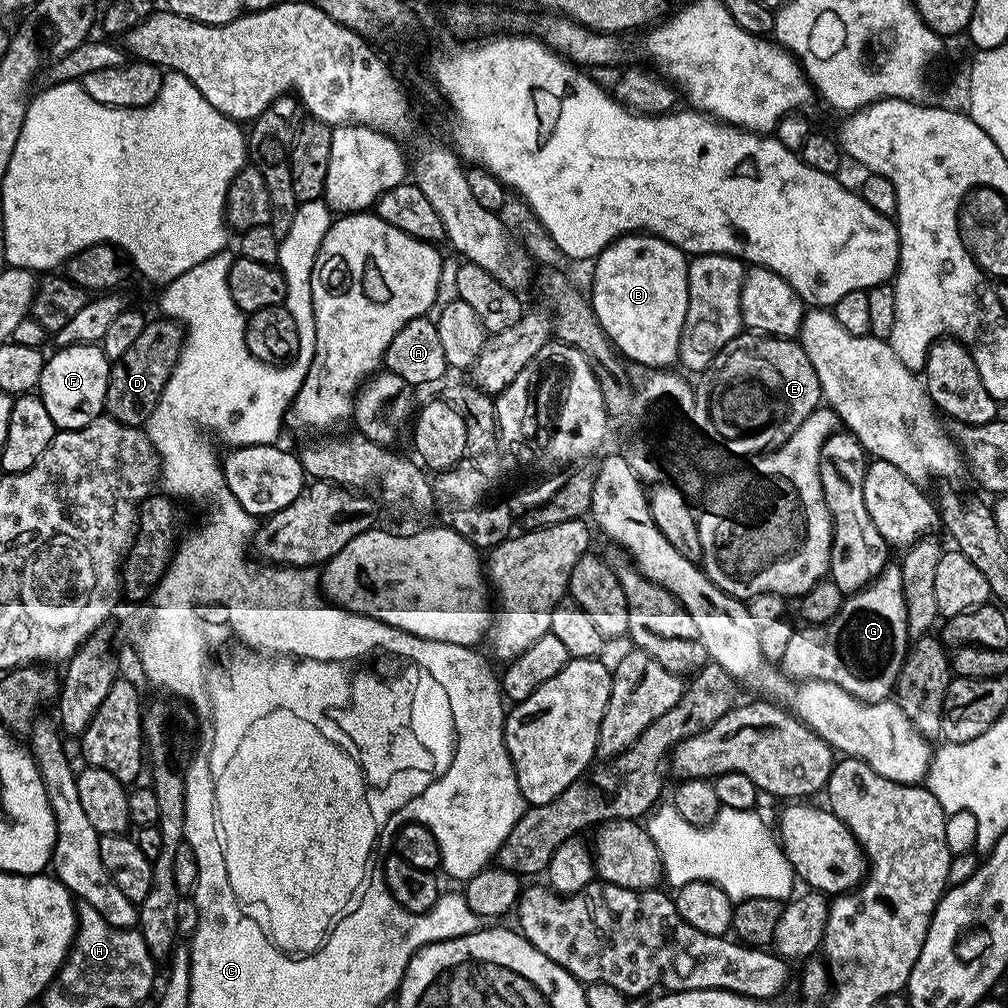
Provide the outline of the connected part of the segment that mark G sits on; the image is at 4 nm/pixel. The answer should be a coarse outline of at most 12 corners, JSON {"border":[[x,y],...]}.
{"border":[[899,563],[778,664],[864,704],[895,693],[909,647]]}

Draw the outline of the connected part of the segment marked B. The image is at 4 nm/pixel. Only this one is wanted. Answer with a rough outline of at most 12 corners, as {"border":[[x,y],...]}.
{"border":[[651,234],[595,257],[590,299],[625,361],[668,368],[685,253]]}

